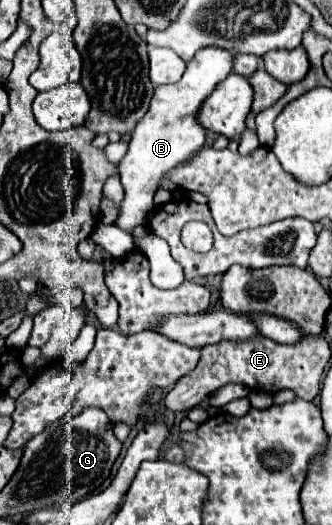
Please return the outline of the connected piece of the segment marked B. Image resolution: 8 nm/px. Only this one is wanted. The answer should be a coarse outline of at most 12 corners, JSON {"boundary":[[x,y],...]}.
{"boundary":[[206,46],[154,90],[120,160],[120,228],[146,224],[160,182],[206,144],[198,112],[232,72]]}

